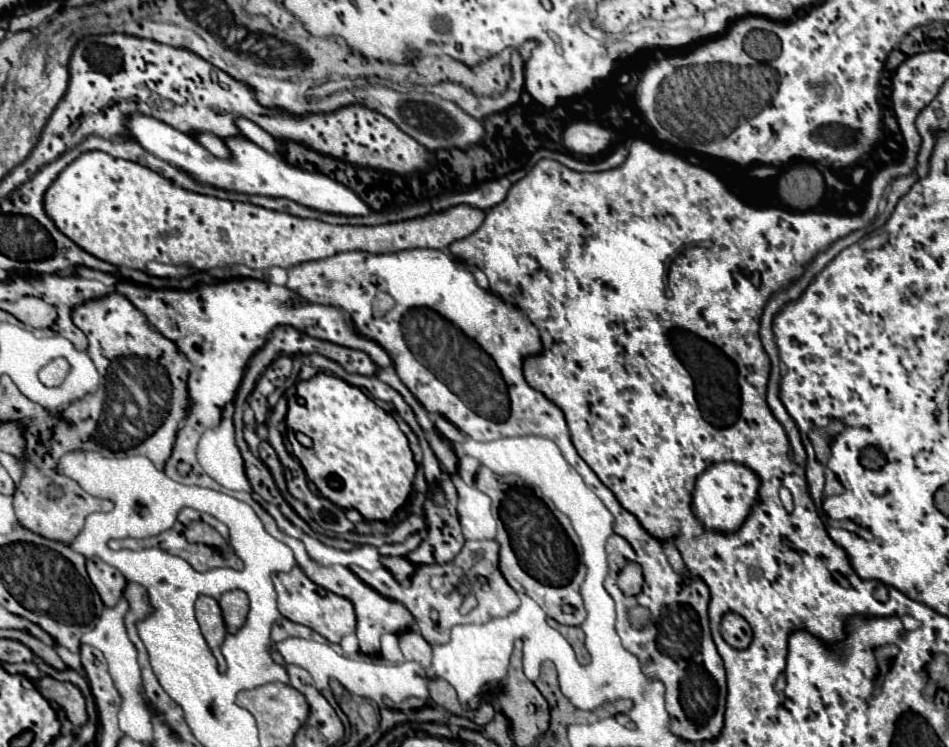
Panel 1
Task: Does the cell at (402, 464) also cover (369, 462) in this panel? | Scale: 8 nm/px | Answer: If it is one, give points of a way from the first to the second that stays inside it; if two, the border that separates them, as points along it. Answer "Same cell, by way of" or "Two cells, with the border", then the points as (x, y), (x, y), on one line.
Same cell, by way of (386, 456)

